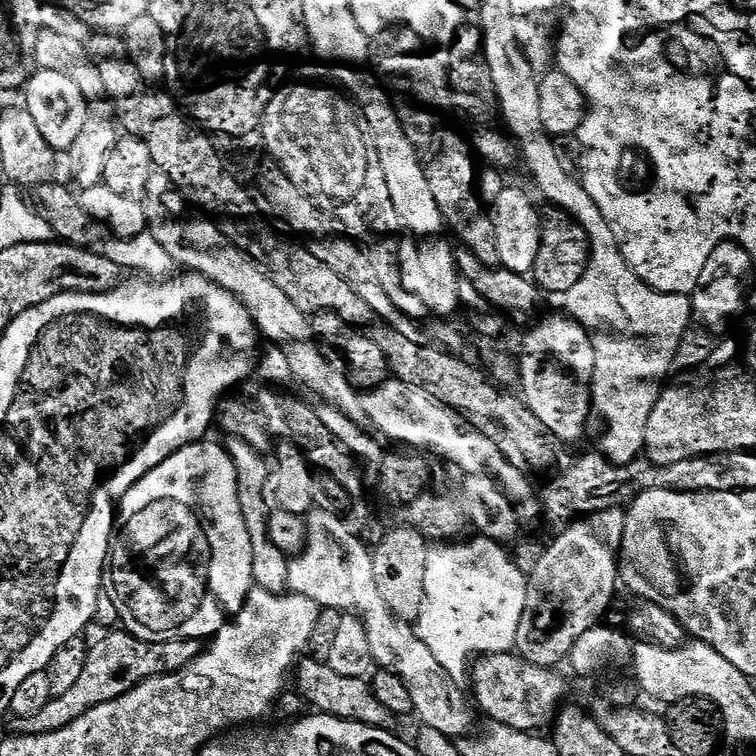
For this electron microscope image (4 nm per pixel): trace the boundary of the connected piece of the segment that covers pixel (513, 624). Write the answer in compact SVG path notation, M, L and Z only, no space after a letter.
M476 536L474 538L475 538L474 540L472 540L472 541L466 543L466 544L456 544L456 543L460 543L460 542L454 542L454 543L446 542L446 543L443 543L443 544L436 544L436 545L433 545L432 547L429 547L429 550L427 552L427 560L426 560L426 577L425 577L426 587L425 587L425 597L423 598L423 604L422 604L422 614L419 615L419 618L418 618L418 620L417 620L417 622L414 626L415 629L416 629L417 636L422 638L422 642L426 642L426 647L428 647L428 649L430 650L430 654L434 654L434 658L438 662L438 666L442 666L442 670L446 670L448 672L448 675L451 676L452 679L457 681L457 682L463 681L462 680L463 676L464 676L464 679L465 679L466 673L469 671L469 669L471 669L474 661L477 658L479 658L481 656L503 656L505 654L511 653L513 651L513 649L515 649L516 639L518 638L518 624L522 619L522 612L523 612L522 603L518 602L518 603L515 603L513 614L512 614L511 618L508 617L508 616L502 618L502 616L506 612L506 608L508 606L508 603L510 603L511 600L512 600L512 595L514 595L515 592L516 592L515 586L512 585L512 583L514 583L515 580L516 580L516 576L515 576L514 573L512 573L511 566L508 565L510 558L505 553L507 551L500 544L492 541L491 539L486 539L486 538L483 538L481 536Z

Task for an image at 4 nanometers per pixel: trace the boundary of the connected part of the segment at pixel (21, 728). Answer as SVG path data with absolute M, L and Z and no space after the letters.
M123 630L112 632L89 650L88 657L80 668L80 677L61 696L46 701L37 712L32 712L29 716L18 717L13 722L11 731L18 736L54 734L70 726L70 722L82 718L82 714L94 710L94 706L114 702L114 698L122 698L122 694L134 690L150 678L169 676L190 666L200 656L201 651L202 644L198 640L146 642Z

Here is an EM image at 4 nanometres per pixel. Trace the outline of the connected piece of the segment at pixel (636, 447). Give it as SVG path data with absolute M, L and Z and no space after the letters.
M603 222L595 223L588 224L586 228L591 252L585 273L578 282L569 283L562 302L568 307L567 315L585 328L594 346L590 432L597 436L595 447L613 464L624 465L643 453L646 422L650 422L650 414L665 383L664 375L671 373L674 352L683 332L693 323L694 313L689 297L659 292L642 282L620 253L620 243L614 238L610 226Z

